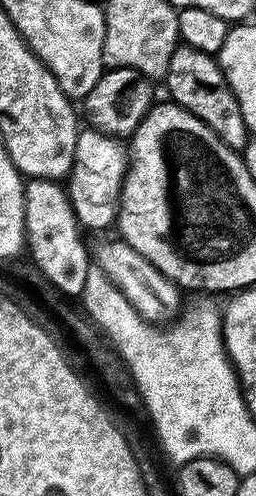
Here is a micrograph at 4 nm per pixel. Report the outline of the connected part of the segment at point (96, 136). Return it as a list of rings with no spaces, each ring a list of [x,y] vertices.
[[[93,128],[81,129],[76,138],[74,164],[66,179],[66,189],[83,229],[102,230],[119,217],[120,192],[128,172],[129,149],[116,136]]]

